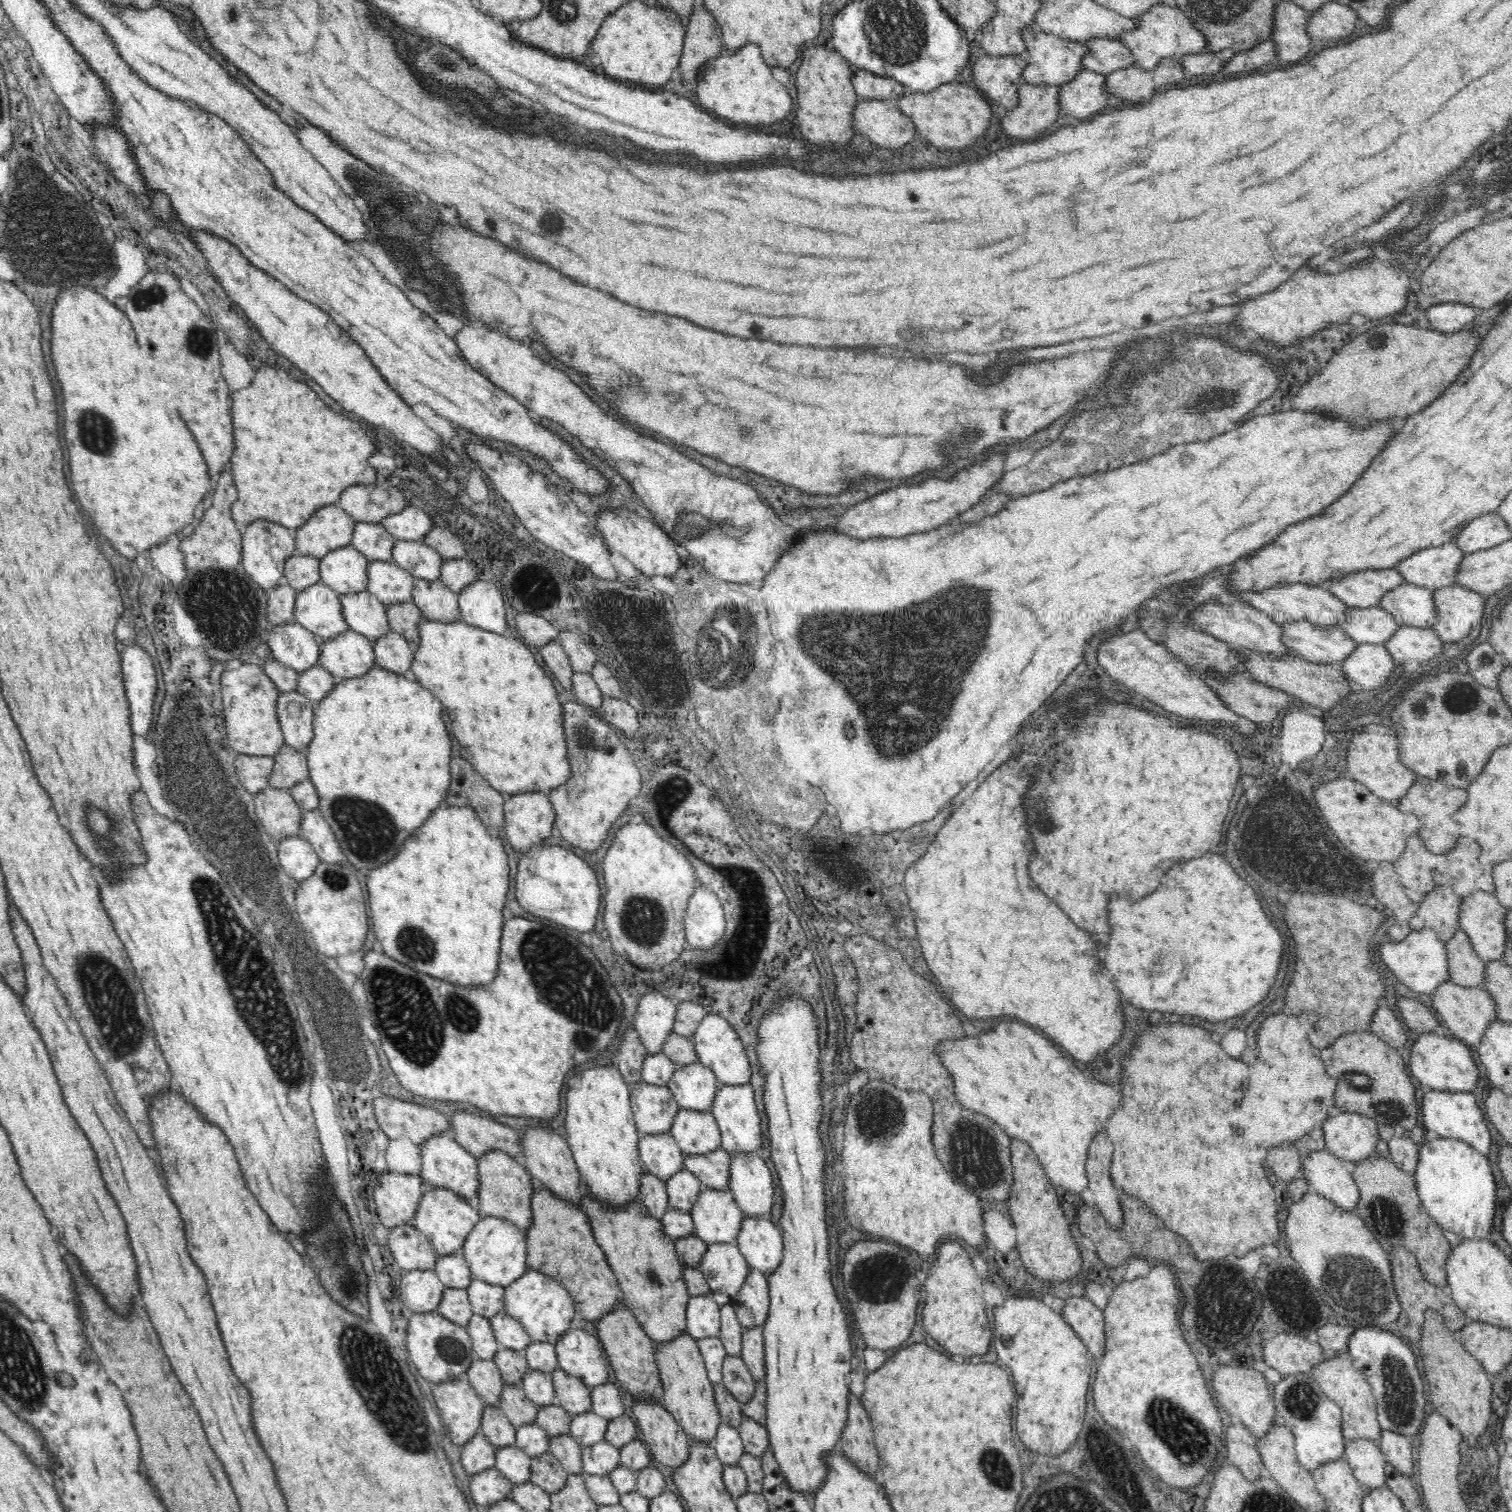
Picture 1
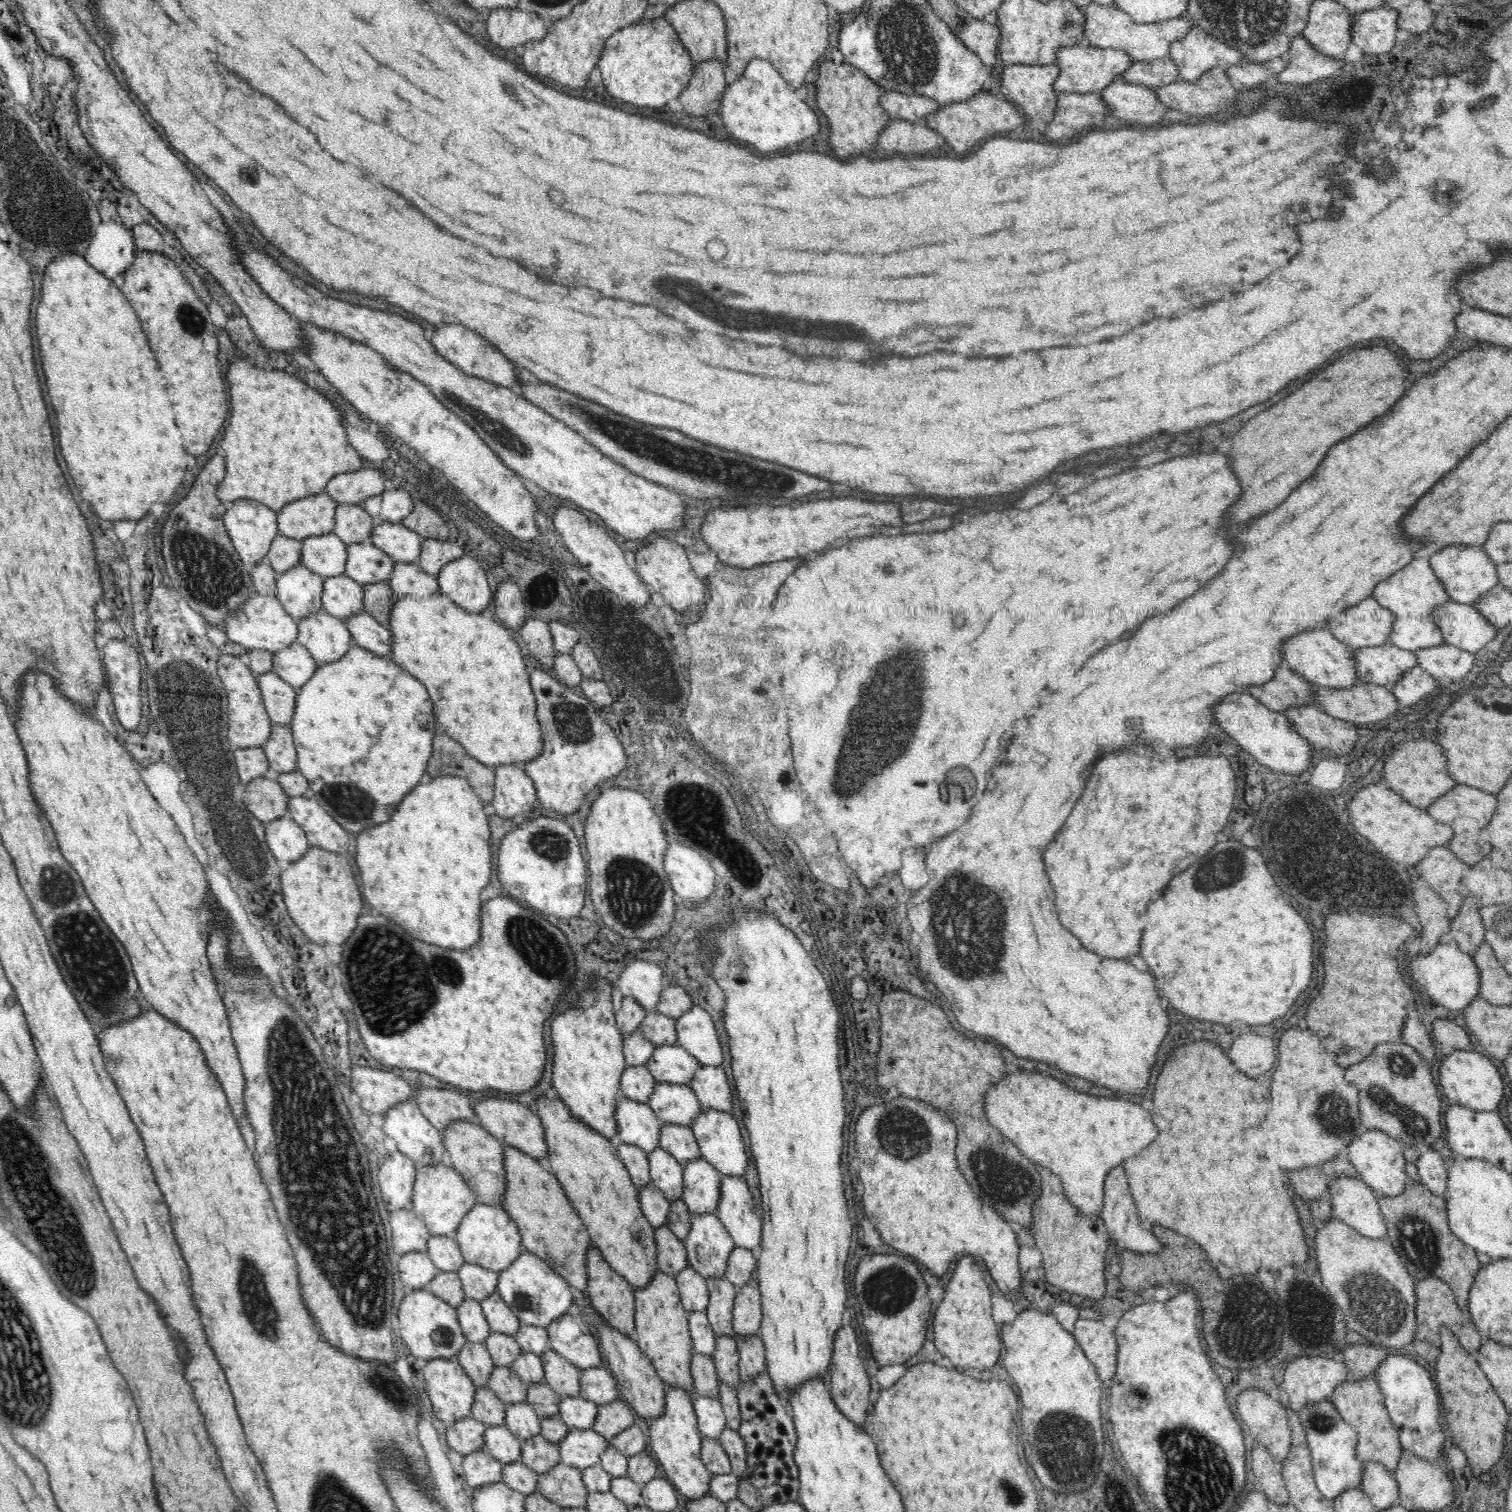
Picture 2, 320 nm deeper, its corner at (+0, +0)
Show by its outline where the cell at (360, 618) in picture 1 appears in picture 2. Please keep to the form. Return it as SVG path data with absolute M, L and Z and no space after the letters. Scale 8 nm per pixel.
M345 574L340 576L324 577L322 582L322 606L325 611L328 611L332 616L343 620L364 610L362 596L364 589Z

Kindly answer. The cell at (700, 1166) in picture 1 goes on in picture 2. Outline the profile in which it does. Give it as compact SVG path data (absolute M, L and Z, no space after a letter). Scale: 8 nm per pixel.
M662 1123L660 1137L659 1148L668 1152L682 1165L686 1160L701 1156L690 1126Z

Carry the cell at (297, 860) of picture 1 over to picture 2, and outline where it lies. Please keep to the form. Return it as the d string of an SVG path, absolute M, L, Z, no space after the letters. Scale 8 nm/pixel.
M288 815L264 823L265 840L275 859L284 866L302 858L310 845L300 825Z

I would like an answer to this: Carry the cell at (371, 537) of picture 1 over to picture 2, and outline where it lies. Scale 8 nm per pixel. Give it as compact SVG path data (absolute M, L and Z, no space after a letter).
M336 504L333 532L347 545L368 541L373 525L372 517L361 504Z

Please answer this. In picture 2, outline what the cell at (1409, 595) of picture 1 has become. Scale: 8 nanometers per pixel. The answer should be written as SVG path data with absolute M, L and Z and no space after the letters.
M1447 602L1435 610L1432 620L1440 627L1447 645L1474 654L1486 648L1499 633L1475 605Z

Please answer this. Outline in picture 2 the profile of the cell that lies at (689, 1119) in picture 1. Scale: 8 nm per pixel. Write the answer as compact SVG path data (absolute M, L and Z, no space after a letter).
M654 1080L654 1090L646 1104L662 1123L668 1125L690 1126L702 1108L689 1085L657 1080Z

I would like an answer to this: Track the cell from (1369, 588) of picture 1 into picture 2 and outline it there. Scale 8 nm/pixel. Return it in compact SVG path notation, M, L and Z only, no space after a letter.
M1425 557L1412 559L1410 564L1398 570L1396 574L1379 582L1376 588L1373 588L1372 597L1384 608L1391 610L1396 617L1420 617L1424 619L1432 619L1438 607L1443 607L1447 602L1452 601L1444 585L1436 576L1429 558Z

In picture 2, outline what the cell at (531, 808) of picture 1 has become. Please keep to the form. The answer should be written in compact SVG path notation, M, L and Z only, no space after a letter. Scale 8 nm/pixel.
M500 764L500 766L494 767L493 770L495 788L490 803L494 806L495 814L507 820L522 819L523 814L532 810L537 801L536 789L532 779L518 764Z

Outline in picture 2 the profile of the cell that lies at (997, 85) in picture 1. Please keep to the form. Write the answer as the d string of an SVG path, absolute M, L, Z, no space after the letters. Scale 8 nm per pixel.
M1024 63L1006 64L1002 72L1002 90L1006 98L1018 108L1027 119L1039 119L1050 122L1055 117L1057 96L1059 92L1054 88L1054 82L1060 74L1060 67L1056 65L1032 66Z

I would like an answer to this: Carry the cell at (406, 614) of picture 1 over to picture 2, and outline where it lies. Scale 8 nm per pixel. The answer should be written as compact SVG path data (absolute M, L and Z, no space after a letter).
M387 581L374 582L374 584L362 584L362 589L364 589L364 596L362 596L364 610L388 628L390 608L395 600L390 585Z

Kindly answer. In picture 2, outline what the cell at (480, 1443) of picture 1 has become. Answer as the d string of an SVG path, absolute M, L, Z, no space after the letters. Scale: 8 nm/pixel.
M471 1415L464 1416L460 1420L454 1420L447 1424L447 1444L456 1452L468 1455L476 1450L484 1449L485 1424L472 1418Z

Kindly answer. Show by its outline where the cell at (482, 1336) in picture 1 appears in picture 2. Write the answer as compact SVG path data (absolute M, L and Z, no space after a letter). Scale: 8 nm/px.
M464 1298L456 1308L459 1326L462 1334L470 1342L482 1342L488 1338L488 1334L492 1331L486 1317L484 1316L479 1301Z

